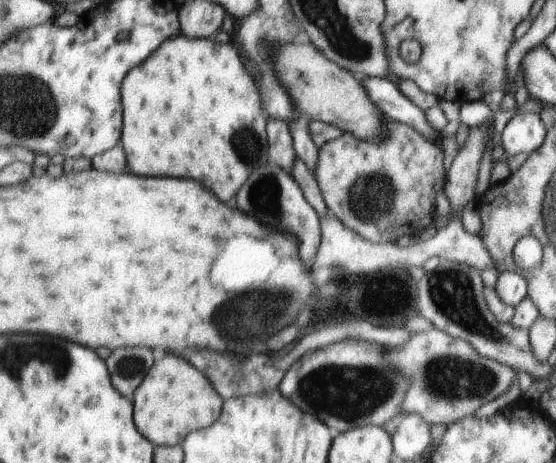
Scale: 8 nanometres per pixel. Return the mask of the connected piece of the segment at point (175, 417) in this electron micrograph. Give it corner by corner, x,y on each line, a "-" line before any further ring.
157,355
134,392
136,429
157,446
175,446
192,431
208,429
223,411
222,396
199,368
182,356

